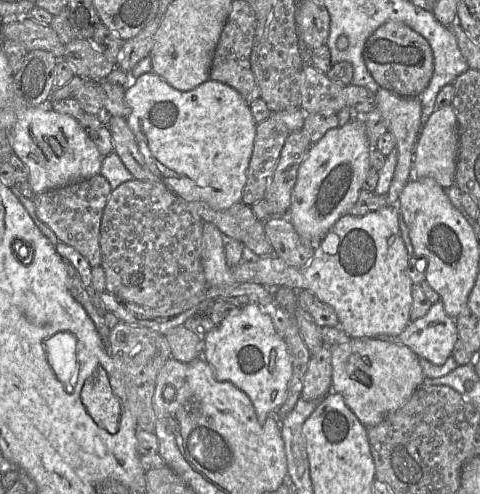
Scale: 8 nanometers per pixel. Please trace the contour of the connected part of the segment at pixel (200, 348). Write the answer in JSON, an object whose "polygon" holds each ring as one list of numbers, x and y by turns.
{"polygon":[[186,327,170,329,165,337,169,343,171,356,181,362,191,362,204,352,204,341]]}

